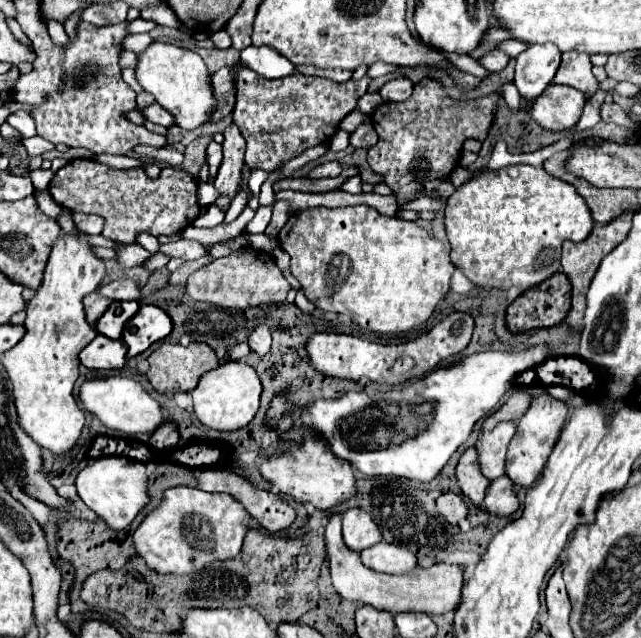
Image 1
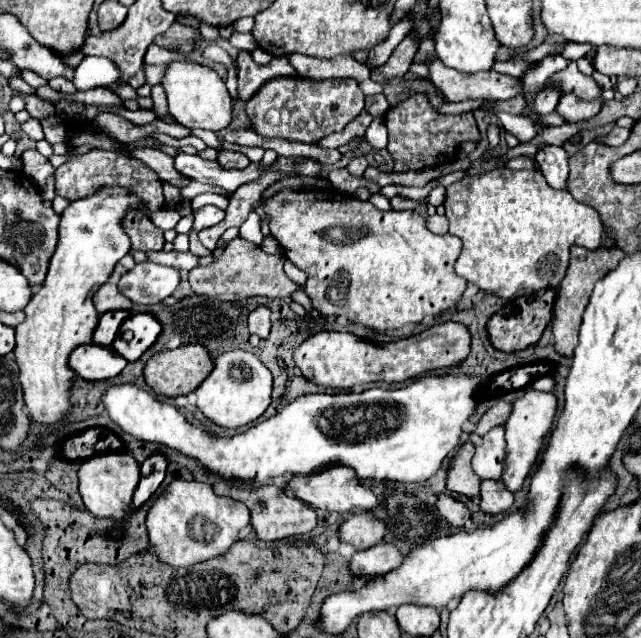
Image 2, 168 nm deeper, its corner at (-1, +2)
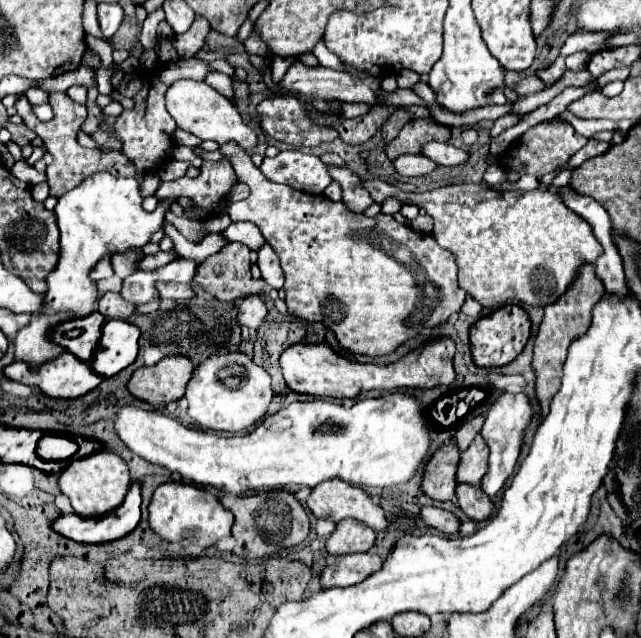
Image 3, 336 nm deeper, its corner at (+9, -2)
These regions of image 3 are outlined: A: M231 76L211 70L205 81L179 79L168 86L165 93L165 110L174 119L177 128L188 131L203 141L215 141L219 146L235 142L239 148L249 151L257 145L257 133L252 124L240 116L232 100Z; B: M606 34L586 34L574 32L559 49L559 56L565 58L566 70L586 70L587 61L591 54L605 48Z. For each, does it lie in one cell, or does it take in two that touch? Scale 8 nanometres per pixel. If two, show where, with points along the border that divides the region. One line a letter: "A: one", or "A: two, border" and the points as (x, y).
A: two, border (204, 81), (218, 91), (231, 100)
B: two, border (591, 53), (587, 50), (582, 50), (564, 57)

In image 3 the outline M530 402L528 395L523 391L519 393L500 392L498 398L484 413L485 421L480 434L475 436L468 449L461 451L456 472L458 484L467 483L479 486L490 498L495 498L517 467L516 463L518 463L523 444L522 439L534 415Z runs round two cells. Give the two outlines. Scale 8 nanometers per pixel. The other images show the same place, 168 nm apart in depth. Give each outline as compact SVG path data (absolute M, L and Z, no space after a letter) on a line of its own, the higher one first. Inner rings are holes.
M501 391L498 398L491 403L487 412L484 413L485 421L480 434L482 434L482 438L489 448L489 469L479 487L490 498L495 498L517 467L516 463L518 463L523 444L522 439L524 439L524 434L534 415L533 406L530 402L528 395L523 391L519 393Z
M482 434L475 436L468 449L461 451L458 462L456 480L458 484L480 486L484 475L489 469L489 448L482 438Z

